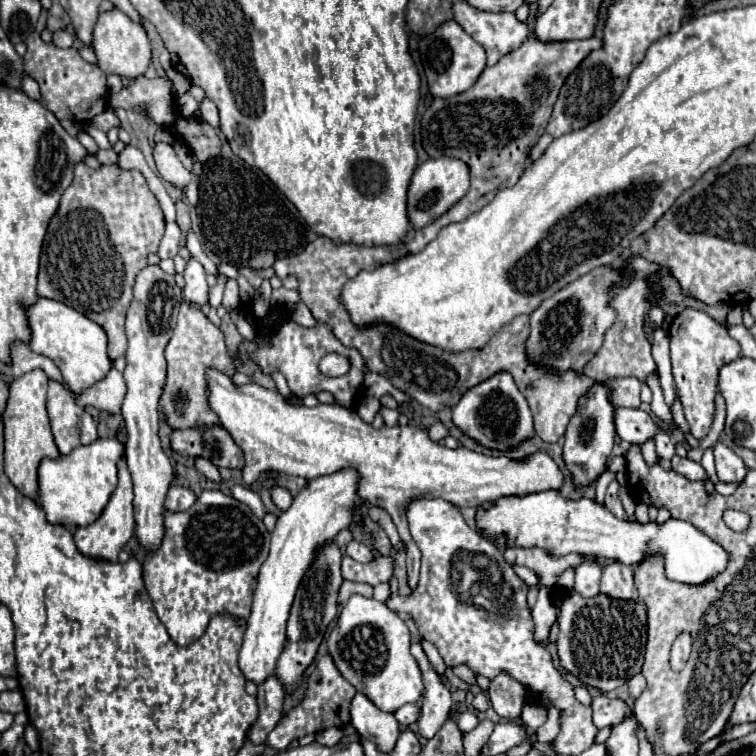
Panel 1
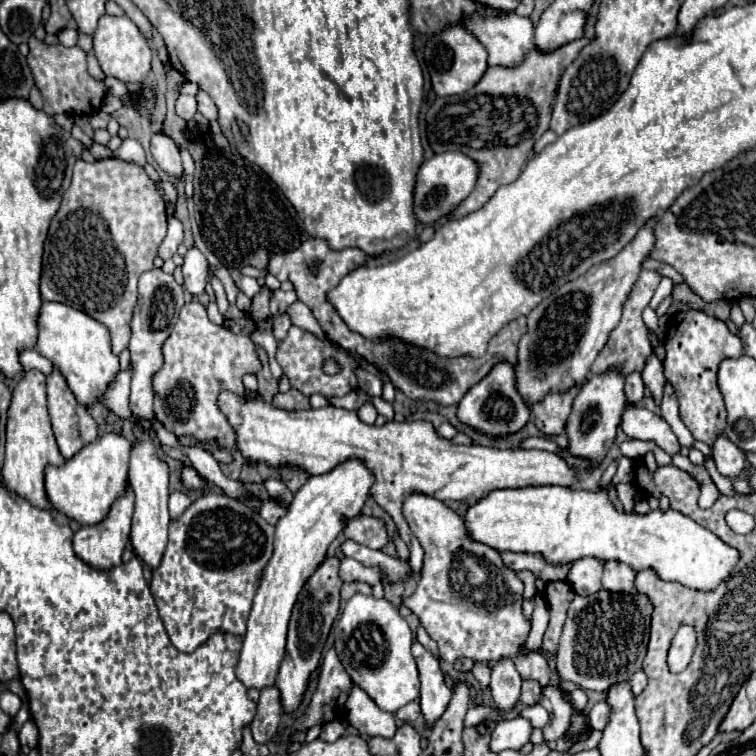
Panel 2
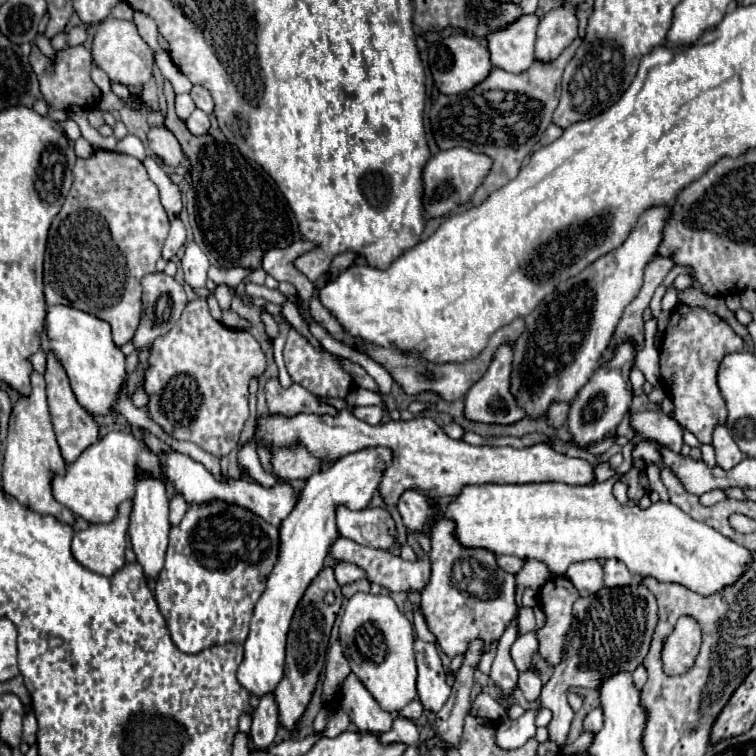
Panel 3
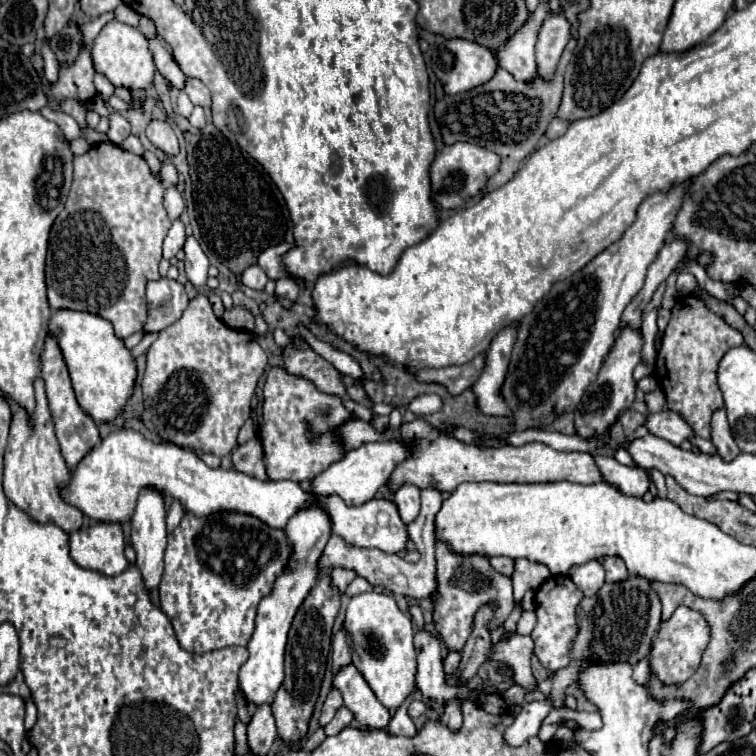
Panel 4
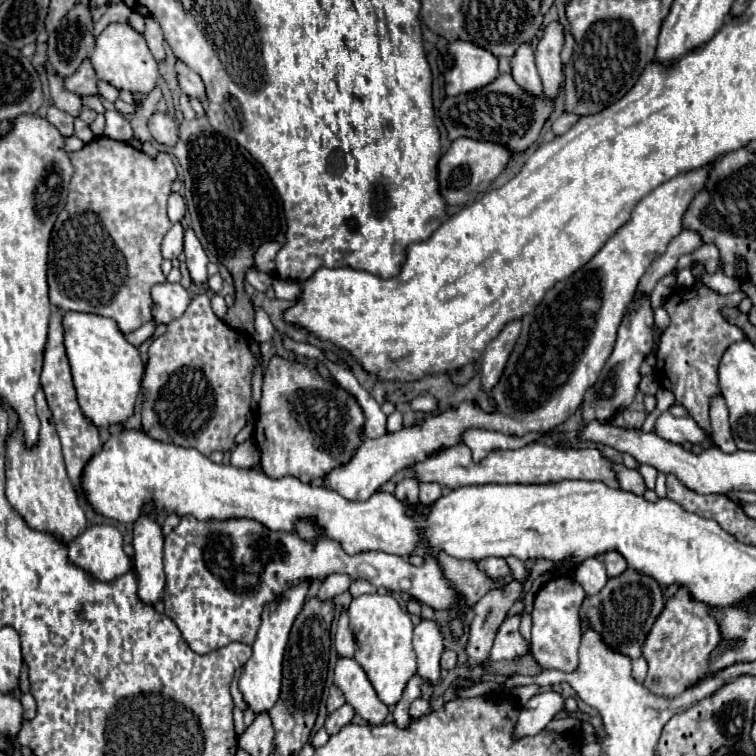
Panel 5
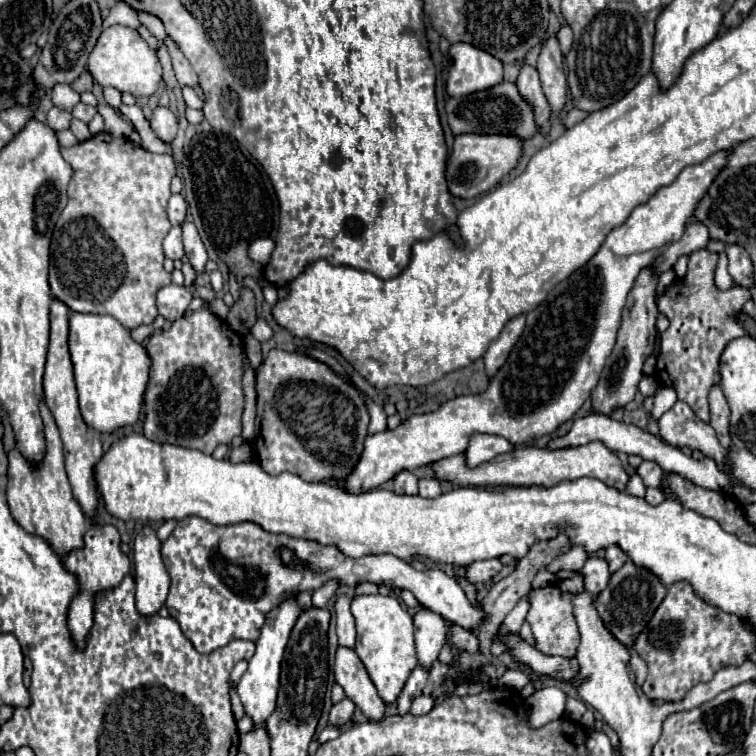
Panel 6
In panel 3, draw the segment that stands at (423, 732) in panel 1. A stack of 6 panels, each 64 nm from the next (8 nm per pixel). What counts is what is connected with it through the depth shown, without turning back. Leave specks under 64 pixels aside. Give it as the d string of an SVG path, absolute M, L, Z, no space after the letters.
M416 638L414 652L418 664L418 698L424 704L424 710L438 712L452 692L446 684L446 672L440 662L438 648Z

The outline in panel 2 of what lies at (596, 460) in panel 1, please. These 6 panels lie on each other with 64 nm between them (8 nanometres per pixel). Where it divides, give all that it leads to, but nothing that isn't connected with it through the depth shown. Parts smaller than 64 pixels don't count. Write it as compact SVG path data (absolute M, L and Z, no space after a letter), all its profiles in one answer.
M618 370L596 374L590 380L586 380L574 400L574 408L572 408L572 414L566 424L570 456L586 458L592 462L592 466L598 466L606 458L610 446L616 440L620 416L626 406L628 406L628 402L624 396L624 378Z

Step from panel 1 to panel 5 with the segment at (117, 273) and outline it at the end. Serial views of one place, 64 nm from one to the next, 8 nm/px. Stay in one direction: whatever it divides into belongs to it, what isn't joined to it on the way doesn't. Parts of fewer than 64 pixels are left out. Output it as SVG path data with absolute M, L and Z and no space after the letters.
M98 136L82 150L72 152L70 160L74 164L74 176L68 190L68 202L58 214L48 252L50 304L64 312L76 310L112 318L122 334L130 334L152 320L150 288L166 280L160 270L160 244L168 228L172 228L172 222L166 216L166 200L172 182L176 180L176 166L170 154L150 158L126 142L110 140L106 136Z

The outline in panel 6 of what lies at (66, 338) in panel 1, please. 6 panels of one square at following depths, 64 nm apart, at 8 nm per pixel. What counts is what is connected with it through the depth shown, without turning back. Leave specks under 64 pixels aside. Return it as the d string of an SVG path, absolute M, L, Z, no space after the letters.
M72 312L68 318L68 348L84 422L98 432L112 432L134 424L148 386L148 352L130 338L130 332L116 318L80 312Z

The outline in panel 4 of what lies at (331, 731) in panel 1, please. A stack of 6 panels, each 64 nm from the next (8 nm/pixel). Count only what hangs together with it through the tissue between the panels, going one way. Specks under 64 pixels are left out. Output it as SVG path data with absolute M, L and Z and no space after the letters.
M342 706L342 708L336 712L336 716L324 726L326 736L336 736L338 732L342 732L342 730L352 722L352 718L354 718L354 714L352 714L348 708Z

